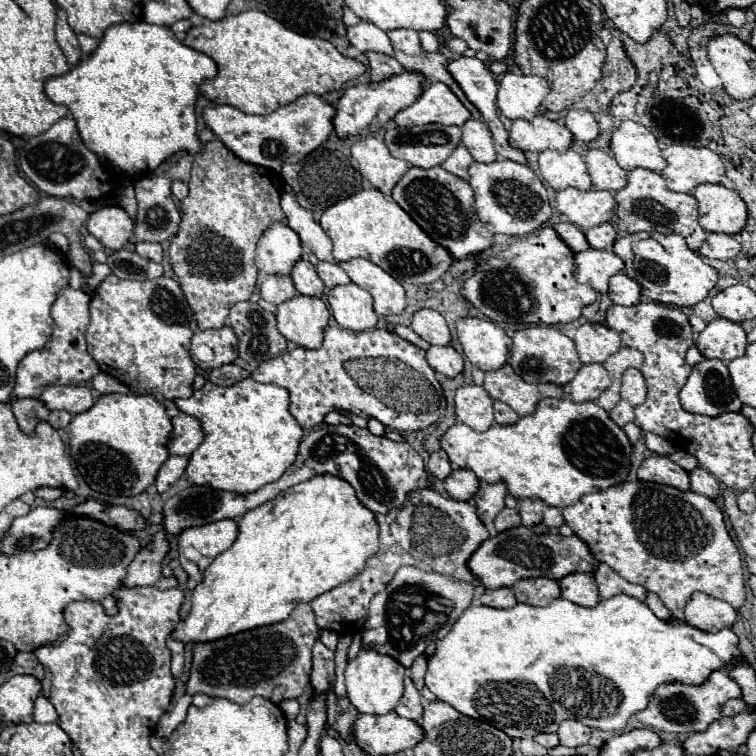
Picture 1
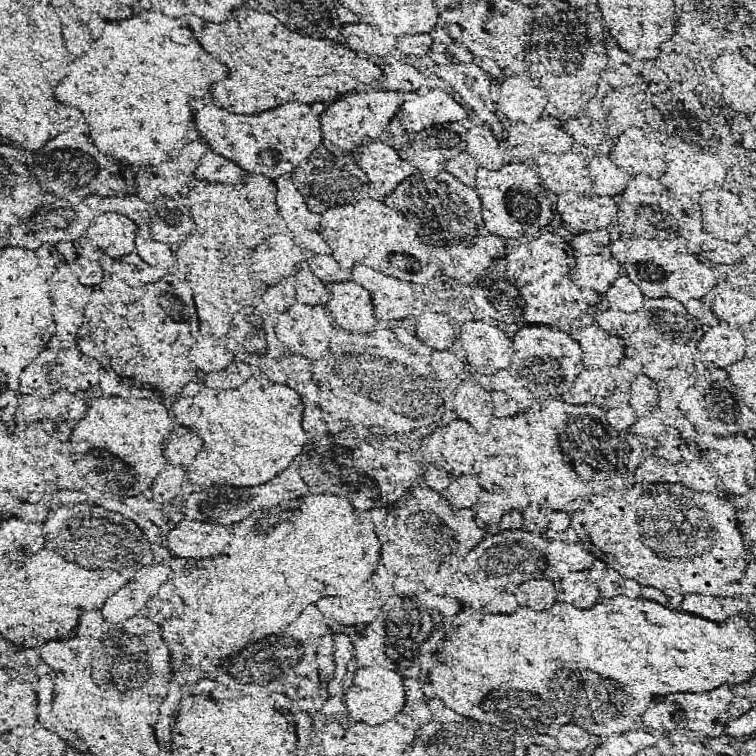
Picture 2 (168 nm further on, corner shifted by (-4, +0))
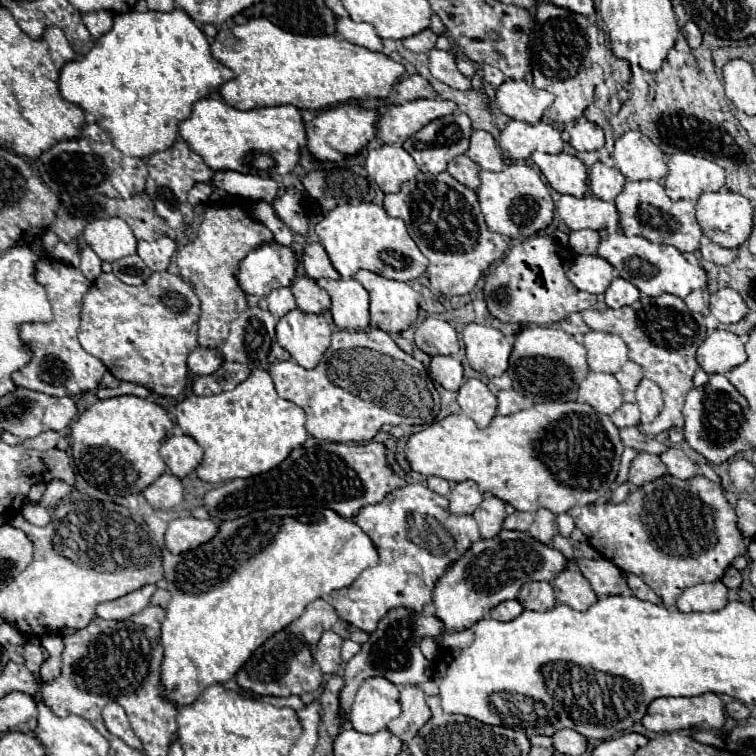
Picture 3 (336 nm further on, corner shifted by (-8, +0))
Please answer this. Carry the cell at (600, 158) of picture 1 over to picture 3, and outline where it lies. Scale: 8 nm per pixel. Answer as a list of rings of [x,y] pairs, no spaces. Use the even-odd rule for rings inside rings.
[[[596,162],[590,168],[588,178],[590,178],[590,188],[592,188],[594,196],[600,200],[608,200],[608,202],[612,202],[626,184],[626,178],[616,168],[604,166],[602,162]]]

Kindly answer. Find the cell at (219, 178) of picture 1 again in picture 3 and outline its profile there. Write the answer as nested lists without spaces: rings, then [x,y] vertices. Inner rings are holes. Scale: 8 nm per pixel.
[[[240,200],[228,206],[206,204],[196,240],[176,252],[180,276],[192,284],[196,296],[200,298],[202,312],[198,320],[198,344],[204,348],[220,348],[228,336],[228,324],[248,308],[246,294],[238,286],[234,272],[250,250],[258,248],[262,242],[270,242],[272,238],[272,232],[264,224],[254,222],[248,211],[247,203]]]

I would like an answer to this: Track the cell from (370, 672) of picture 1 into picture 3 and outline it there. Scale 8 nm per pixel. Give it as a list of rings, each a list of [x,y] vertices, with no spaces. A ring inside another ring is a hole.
[[[368,678],[358,694],[350,712],[350,724],[362,734],[376,734],[386,724],[400,716],[398,688],[386,678]]]

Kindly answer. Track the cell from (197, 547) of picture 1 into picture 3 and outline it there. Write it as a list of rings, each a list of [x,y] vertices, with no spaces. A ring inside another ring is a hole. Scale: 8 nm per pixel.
[[[188,516],[188,518],[172,520],[168,524],[164,542],[172,554],[180,554],[208,542],[210,538],[214,538],[216,532],[218,526],[212,520],[198,520],[194,516]]]

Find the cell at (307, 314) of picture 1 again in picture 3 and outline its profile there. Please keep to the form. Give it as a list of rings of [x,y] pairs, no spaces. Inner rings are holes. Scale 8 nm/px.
[[[290,310],[276,324],[278,344],[306,370],[314,368],[330,346],[330,326],[322,314]]]

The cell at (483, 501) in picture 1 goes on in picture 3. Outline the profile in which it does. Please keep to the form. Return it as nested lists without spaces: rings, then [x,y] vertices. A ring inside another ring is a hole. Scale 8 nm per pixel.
[[[492,494],[484,496],[482,504],[472,514],[478,522],[482,538],[494,538],[502,530],[502,522],[506,518],[504,508],[506,508],[506,504],[500,498],[496,498]]]

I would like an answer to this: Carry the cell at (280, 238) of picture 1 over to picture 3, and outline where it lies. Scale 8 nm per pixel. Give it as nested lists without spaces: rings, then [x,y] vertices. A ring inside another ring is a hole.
[[[278,242],[254,248],[238,266],[236,278],[246,294],[268,296],[280,286],[290,286],[296,274],[296,252]]]

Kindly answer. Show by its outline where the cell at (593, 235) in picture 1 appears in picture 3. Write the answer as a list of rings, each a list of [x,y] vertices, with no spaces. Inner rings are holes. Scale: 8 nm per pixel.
[[[578,230],[570,232],[570,246],[574,248],[576,254],[596,254],[598,244],[600,244],[600,234],[594,230]]]

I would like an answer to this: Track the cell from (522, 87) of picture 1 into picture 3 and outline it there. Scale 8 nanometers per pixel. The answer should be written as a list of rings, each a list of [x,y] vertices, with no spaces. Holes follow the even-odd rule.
[[[504,80],[496,90],[498,108],[514,120],[522,120],[526,124],[538,124],[544,110],[550,108],[554,96],[546,90],[538,90],[528,86],[524,80]]]

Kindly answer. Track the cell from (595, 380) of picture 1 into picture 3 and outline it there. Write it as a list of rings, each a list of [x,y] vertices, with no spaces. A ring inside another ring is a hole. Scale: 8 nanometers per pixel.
[[[588,372],[578,390],[578,402],[590,404],[598,414],[612,414],[622,406],[622,390],[612,374]]]

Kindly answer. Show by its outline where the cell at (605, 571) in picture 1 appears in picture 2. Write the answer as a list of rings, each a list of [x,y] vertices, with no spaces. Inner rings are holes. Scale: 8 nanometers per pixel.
[[[594,560],[588,568],[588,578],[596,584],[602,596],[626,596],[626,598],[640,598],[642,586],[634,580],[620,576],[612,566],[602,560]]]

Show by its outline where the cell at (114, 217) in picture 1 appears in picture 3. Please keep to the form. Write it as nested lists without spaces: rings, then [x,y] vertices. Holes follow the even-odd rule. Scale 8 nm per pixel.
[[[100,218],[90,222],[82,238],[98,254],[100,260],[114,262],[136,252],[136,236],[122,218]]]

